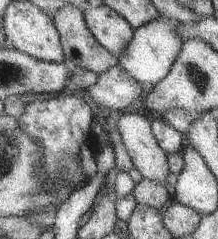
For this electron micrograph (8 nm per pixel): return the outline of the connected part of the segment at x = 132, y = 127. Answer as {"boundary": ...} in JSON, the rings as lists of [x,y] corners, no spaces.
{"boundary":[[[125,114],[119,120],[119,132],[129,152],[129,158],[133,166],[141,172],[141,176],[165,186],[171,172],[171,162],[169,154],[159,144],[151,122],[151,118],[139,114]]]}

